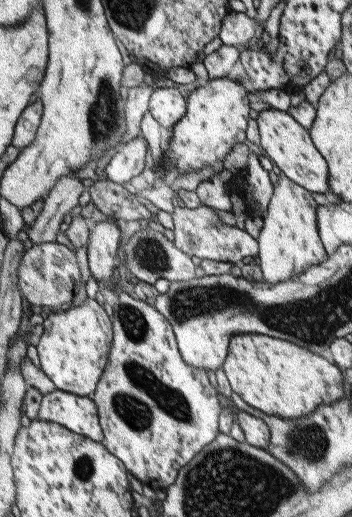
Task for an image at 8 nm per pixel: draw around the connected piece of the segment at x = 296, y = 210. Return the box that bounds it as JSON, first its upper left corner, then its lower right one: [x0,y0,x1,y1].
[259,174,328,284]

